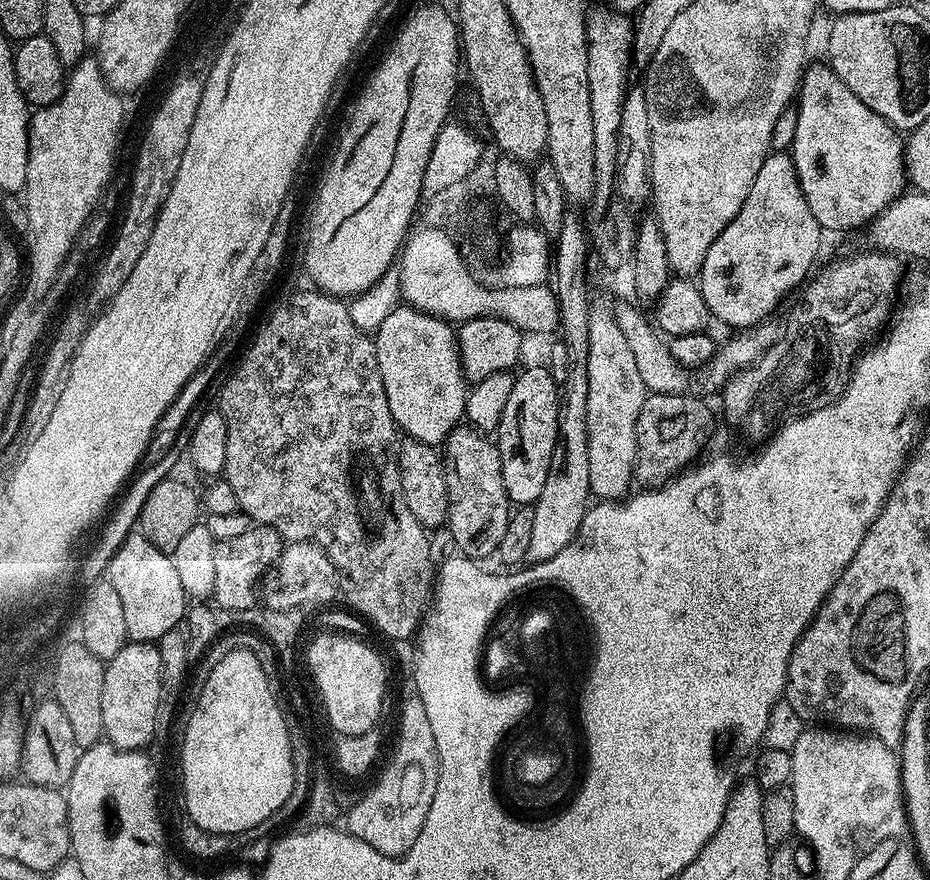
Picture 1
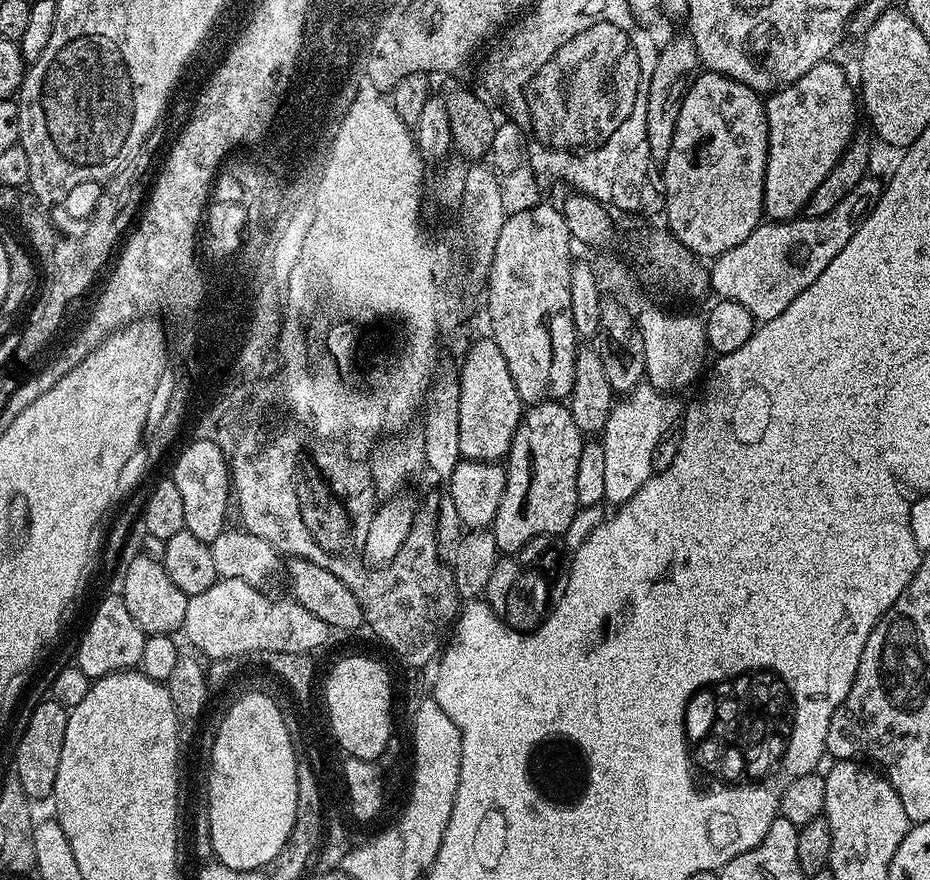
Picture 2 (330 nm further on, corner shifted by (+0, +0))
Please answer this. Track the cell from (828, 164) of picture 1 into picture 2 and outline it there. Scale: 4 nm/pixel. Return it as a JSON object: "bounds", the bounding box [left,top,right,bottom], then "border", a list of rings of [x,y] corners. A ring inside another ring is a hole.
{"bounds":[764,58,858,221],"border":[[[829,58],[818,62],[798,82],[767,97],[768,161],[764,183],[764,216],[769,221],[799,217],[807,209],[818,186],[834,170],[842,154],[852,145],[858,116],[858,92],[848,76]]]}

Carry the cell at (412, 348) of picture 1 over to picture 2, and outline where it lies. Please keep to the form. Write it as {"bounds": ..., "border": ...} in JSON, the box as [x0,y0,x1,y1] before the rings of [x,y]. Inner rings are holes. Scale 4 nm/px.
{"bounds":[456,338,526,462],"border":[[[491,338],[476,340],[464,356],[464,365],[460,370],[460,401],[456,404],[456,444],[460,447],[460,456],[466,460],[486,460],[500,462],[507,457],[514,434],[520,425],[520,418],[526,408],[520,399],[518,390],[514,390],[514,378],[510,378],[510,366],[502,358],[502,350]]]}

